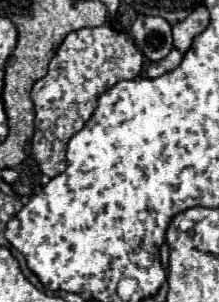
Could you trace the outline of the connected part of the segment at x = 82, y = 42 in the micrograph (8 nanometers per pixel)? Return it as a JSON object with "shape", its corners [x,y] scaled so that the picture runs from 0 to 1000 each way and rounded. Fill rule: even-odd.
{"shape":[[[498,76],[461,83],[461,89],[324,103],[288,129],[288,142],[269,149],[260,175],[242,182],[242,195],[224,209],[215,248],[196,262],[178,262],[142,295],[142,328],[160,341],[160,374],[169,374],[160,381],[160,447],[142,467],[142,513],[205,579],[251,586],[251,579],[288,573],[288,560],[306,553],[306,533],[297,533],[306,474],[342,440],[361,440],[379,427],[388,401],[425,381],[452,315],[470,315],[489,295],[507,295],[553,262],[616,262],[644,242],[644,222],[653,222],[653,182],[616,156],[616,136],[571,103],[543,103],[543,96],[507,89]]]}

